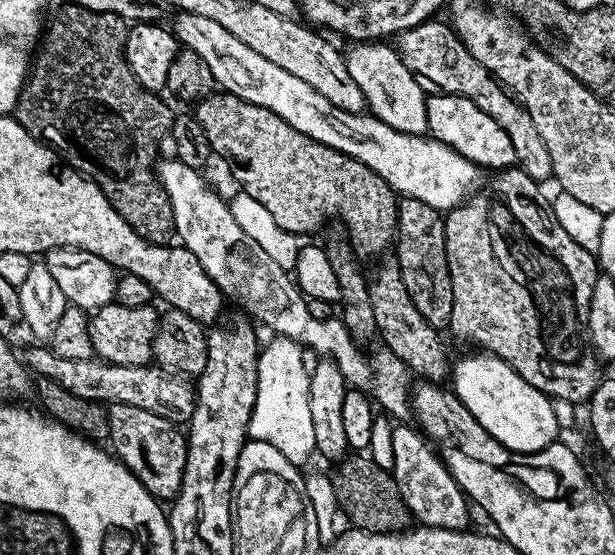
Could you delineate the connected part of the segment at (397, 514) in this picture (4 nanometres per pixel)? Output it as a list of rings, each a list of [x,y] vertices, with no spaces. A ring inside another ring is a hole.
[[[348,455],[343,458],[335,466],[336,473],[333,472],[331,474],[332,486],[334,487],[334,495],[336,496],[336,504],[338,506],[339,512],[341,514],[344,513],[348,516],[347,524],[351,526],[353,529],[365,529],[366,531],[370,531],[371,533],[399,533],[411,526],[413,524],[414,518],[412,516],[411,511],[406,507],[406,503],[402,499],[402,491],[398,487],[398,483],[396,482],[396,478],[392,476],[391,472],[383,470],[381,467],[378,467],[377,463],[372,461],[372,458],[368,455]]]

